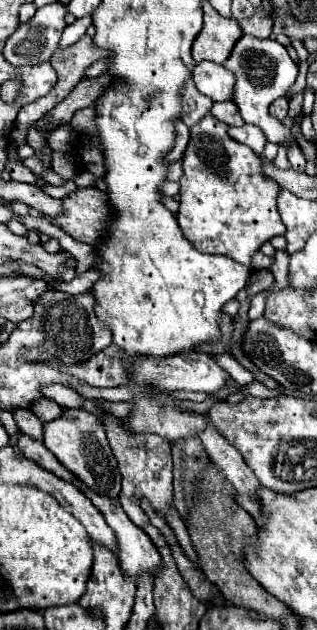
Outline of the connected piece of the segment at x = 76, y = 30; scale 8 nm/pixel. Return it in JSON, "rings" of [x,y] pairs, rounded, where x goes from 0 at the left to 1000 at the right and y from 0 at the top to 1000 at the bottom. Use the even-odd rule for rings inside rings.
{"rings":[[[268,25],[268,29],[249,29],[237,38],[224,41],[205,41],[199,54],[192,54],[192,67],[180,73],[180,79],[205,79],[218,73],[230,73],[256,57],[268,57],[268,48],[287,41],[287,25]]]}

